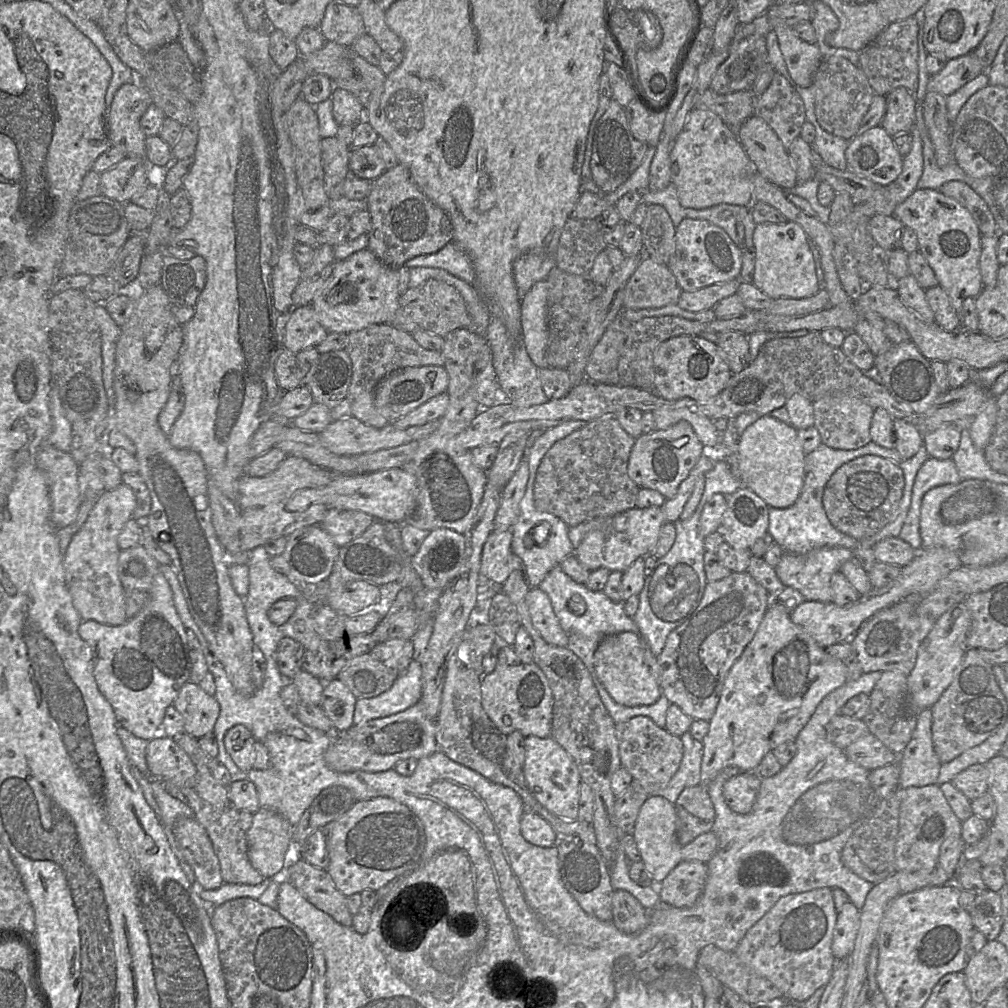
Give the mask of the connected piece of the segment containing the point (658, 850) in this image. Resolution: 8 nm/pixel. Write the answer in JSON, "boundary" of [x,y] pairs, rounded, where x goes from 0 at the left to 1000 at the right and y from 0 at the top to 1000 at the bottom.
{"boundary":[[[644,790],[637,798],[627,825],[642,865],[651,878],[678,854],[671,829],[672,806],[670,799],[656,790]]]}

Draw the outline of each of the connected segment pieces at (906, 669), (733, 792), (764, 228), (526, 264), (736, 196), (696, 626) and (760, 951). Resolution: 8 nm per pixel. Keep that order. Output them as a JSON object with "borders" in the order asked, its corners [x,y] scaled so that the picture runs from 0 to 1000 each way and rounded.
{"borders":[[[[913,593],[898,594],[877,603],[862,613],[843,634],[856,668],[892,666],[901,671],[906,665],[911,643],[929,616],[910,610]]],[[[736,766],[719,776],[717,790],[727,806],[735,809],[745,806],[751,793],[755,773],[749,766]]],[[[786,219],[779,222],[751,222],[747,231],[749,266],[746,282],[767,298],[796,297],[809,293],[814,284],[811,277],[802,234],[794,223]]],[[[521,251],[509,261],[509,275],[516,299],[534,279],[541,278],[552,264],[551,252]]],[[[688,107],[665,150],[666,181],[670,184],[676,204],[699,207],[713,202],[744,204],[748,200],[746,174],[749,165],[742,157],[728,130],[702,108]]],[[[739,567],[701,577],[696,595],[687,612],[666,626],[652,653],[655,683],[667,698],[688,714],[704,715],[718,676],[727,659],[747,634],[762,604],[763,588]]],[[[810,881],[778,889],[740,925],[728,945],[750,966],[773,981],[779,993],[799,994],[812,980],[819,978],[828,960],[830,952],[825,946],[824,938],[830,908],[823,881]]]]}

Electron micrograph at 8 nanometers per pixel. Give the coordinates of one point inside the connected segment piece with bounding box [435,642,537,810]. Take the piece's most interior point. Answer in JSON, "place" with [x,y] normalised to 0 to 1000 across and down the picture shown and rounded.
{"place":[462,729]}

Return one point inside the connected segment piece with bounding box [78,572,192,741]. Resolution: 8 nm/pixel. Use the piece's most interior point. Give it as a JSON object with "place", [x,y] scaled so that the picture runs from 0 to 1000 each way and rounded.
{"place":[138,662]}

